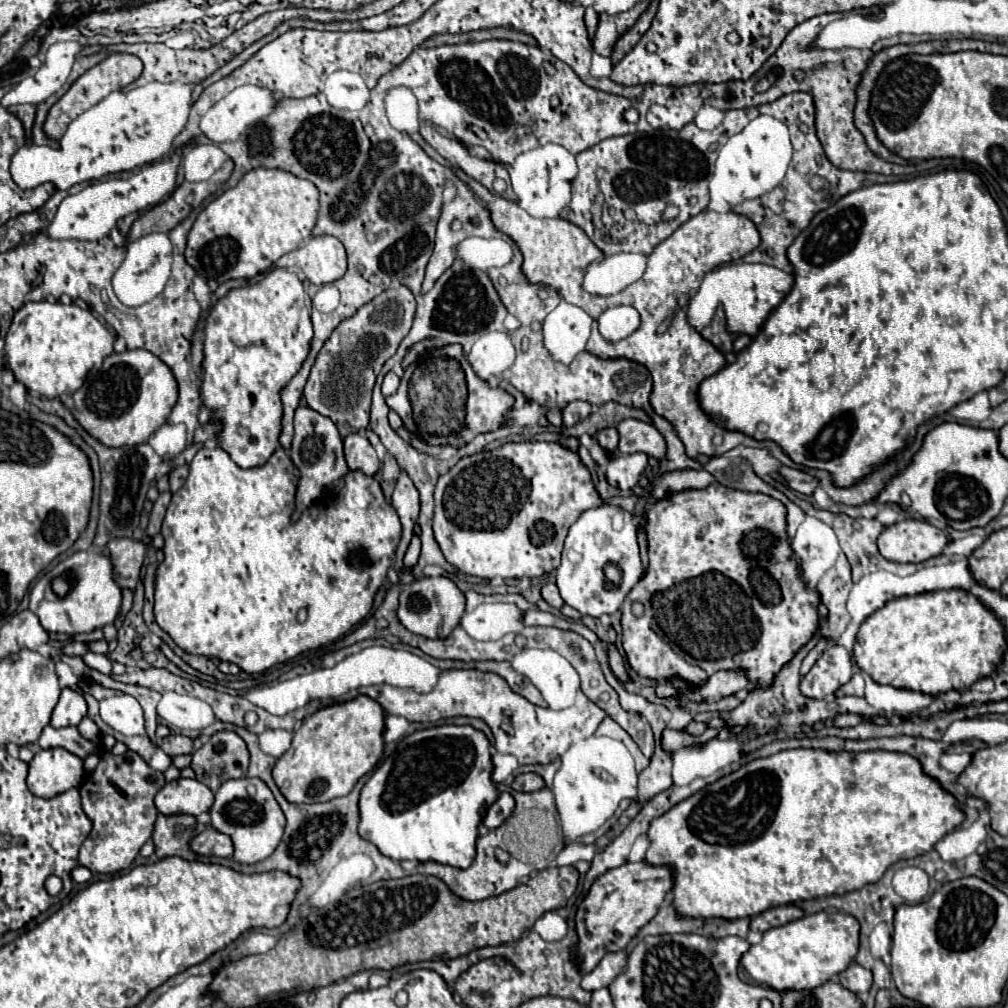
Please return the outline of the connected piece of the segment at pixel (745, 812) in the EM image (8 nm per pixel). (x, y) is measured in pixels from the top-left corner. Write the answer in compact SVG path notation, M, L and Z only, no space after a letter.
M789 749L779 751L771 757L755 759L737 771L717 779L715 783L703 787L695 795L687 797L685 801L671 807L661 817L653 819L647 831L647 837L651 841L645 861L649 865L667 865L673 869L673 907L679 917L693 917L693 919L745 919L761 915L769 909L781 907L781 905L793 905L797 901L809 901L817 897L829 897L829 895L845 895L855 889L861 889L869 883L877 883L883 873L897 861L913 859L917 855L923 855L931 851L931 847L947 835L951 829L959 827L965 819L963 811L955 807L955 797L945 793L931 777L927 777L915 761L915 757L905 753L889 753L889 751L867 751L867 753L849 753L849 751L825 751L825 749Z

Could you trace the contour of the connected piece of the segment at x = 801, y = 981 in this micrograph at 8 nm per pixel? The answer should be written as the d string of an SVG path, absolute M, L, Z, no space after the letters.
M821 911L791 921L791 925L775 927L763 933L763 941L753 945L741 959L745 971L757 983L765 983L775 991L807 991L815 989L847 969L859 951L859 921L847 913Z

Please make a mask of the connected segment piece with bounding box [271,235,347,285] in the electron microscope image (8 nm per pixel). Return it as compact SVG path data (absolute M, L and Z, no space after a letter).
M321 235L307 239L297 251L277 259L271 269L281 269L281 267L287 269L291 265L301 267L309 283L323 285L345 275L347 257L339 239Z

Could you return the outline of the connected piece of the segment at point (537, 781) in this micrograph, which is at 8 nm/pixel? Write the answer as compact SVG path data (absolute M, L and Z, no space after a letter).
M525 773L525 775L517 775L515 781L511 783L511 789L513 791L519 791L519 793L531 793L531 791L539 791L543 789L545 783L539 775L535 773Z

